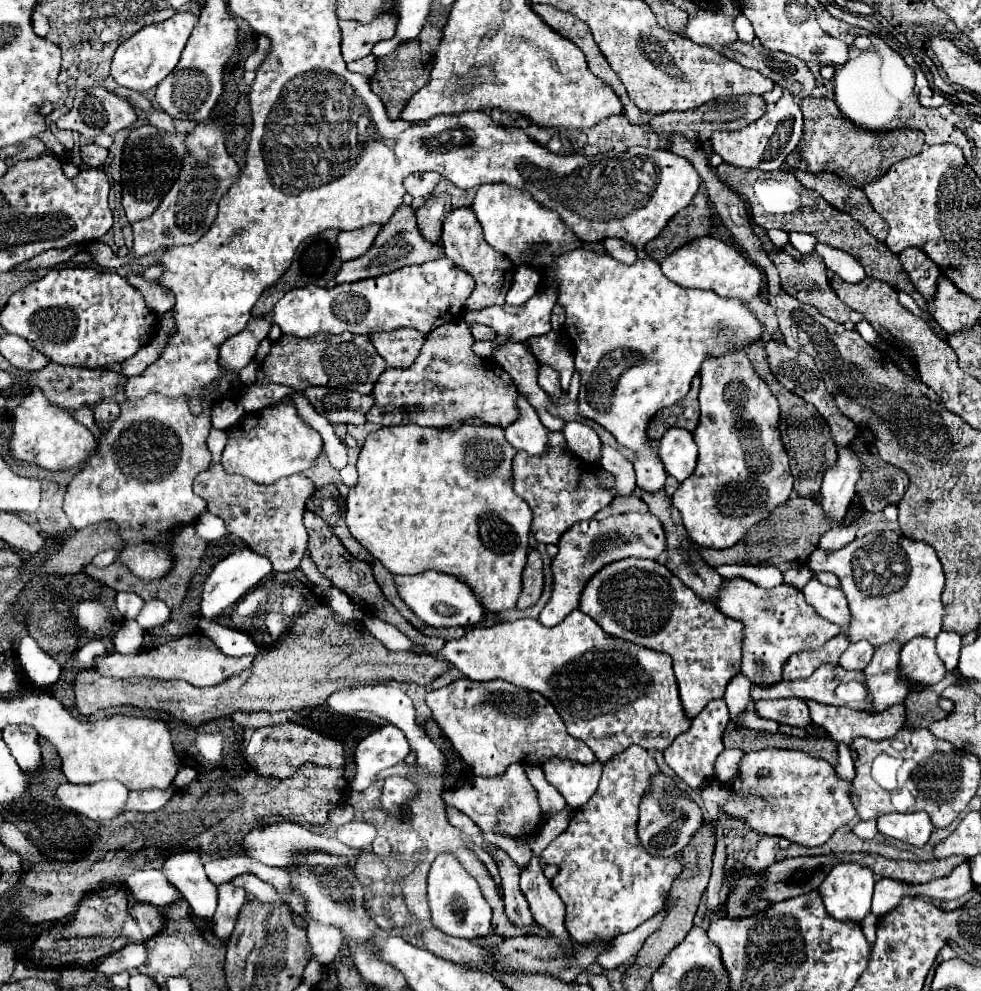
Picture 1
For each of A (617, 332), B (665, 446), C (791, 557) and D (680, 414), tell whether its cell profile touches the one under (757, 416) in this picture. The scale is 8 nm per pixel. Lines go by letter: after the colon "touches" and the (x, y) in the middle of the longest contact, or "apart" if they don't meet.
A: touches (715, 355)
B: touches (696, 457)
C: touches (747, 531)
D: touches (698, 403)

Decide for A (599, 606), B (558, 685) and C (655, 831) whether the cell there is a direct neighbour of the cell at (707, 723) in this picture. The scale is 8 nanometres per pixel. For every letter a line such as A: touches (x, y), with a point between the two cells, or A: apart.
A: touches (706, 704)
B: touches (680, 734)
C: touches (684, 782)

